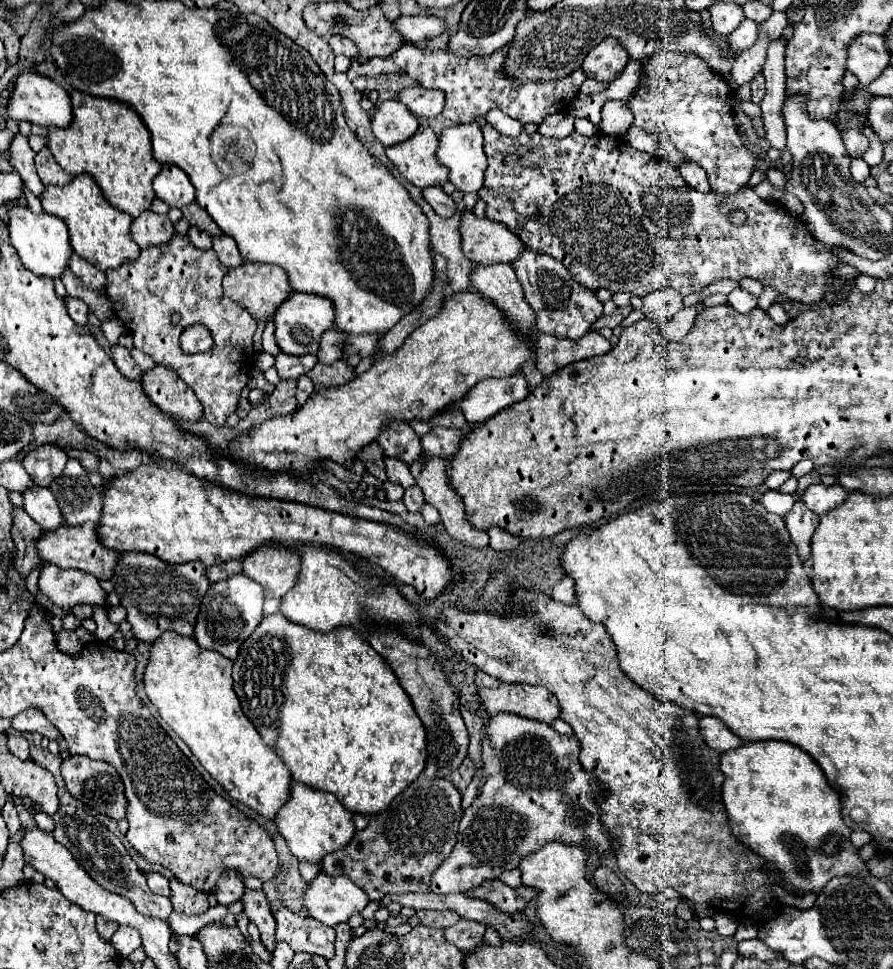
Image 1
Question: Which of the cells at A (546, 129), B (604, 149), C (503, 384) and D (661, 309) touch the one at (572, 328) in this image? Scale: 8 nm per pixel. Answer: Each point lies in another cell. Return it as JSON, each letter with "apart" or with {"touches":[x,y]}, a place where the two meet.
{"A":"apart","B":{"touches":[563,266]},"C":"apart","D":"apart"}

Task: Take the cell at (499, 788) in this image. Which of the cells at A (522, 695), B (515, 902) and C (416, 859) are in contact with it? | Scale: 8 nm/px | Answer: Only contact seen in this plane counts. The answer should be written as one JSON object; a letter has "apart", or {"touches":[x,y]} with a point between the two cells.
{"A":{"touches":[521,716]},"B":{"touches":[481,883]},"C":{"touches":[451,851]}}

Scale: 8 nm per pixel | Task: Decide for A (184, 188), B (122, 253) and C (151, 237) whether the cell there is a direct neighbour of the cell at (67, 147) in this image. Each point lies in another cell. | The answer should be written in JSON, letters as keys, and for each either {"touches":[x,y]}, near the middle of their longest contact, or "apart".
{"A":{"touches":[153,179]},"B":{"touches":[103,193]},"C":{"touches":[141,212]}}

